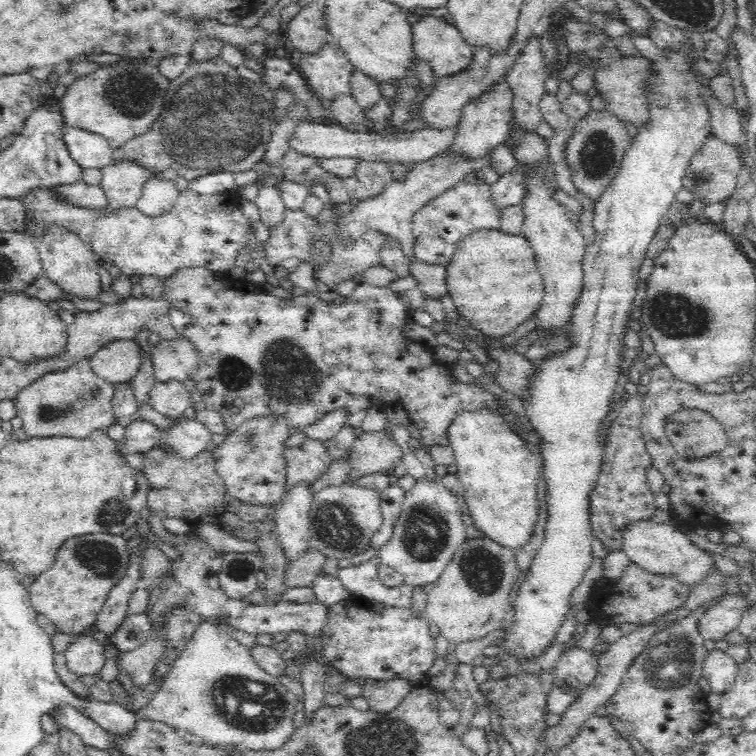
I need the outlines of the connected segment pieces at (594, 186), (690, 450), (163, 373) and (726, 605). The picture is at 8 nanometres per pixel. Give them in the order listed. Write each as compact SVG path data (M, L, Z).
M607 108L591 110L577 121L567 151L570 155L570 169L573 172L574 184L585 196L594 201L600 198L619 172L630 138L625 121Z
M701 409L672 414L665 432L676 453L688 462L722 452L728 445L728 434L722 424Z
M186 339L164 340L151 347L153 374L157 382L192 378L197 353Z
M724 596L719 603L706 609L698 618L696 627L703 639L714 642L724 639L728 632L738 628L741 614L746 607L745 597Z

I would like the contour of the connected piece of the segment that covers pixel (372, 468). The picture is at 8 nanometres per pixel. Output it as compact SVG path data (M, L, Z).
M388 424L378 432L362 432L348 453L353 468L364 475L390 472L402 456L404 450L393 438Z

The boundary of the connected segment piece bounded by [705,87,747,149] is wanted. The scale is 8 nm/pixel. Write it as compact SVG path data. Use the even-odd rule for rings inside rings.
M709 87L705 88L705 92L707 103L711 105L713 136L731 145L741 144L746 149L747 137L740 125L739 114L732 107L726 107L716 101Z

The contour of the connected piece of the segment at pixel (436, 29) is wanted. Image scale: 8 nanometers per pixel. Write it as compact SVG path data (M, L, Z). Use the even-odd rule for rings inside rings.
M422 15L411 18L412 52L423 58L436 71L438 77L460 72L472 60L473 44L466 40L456 25L448 24L440 16Z

